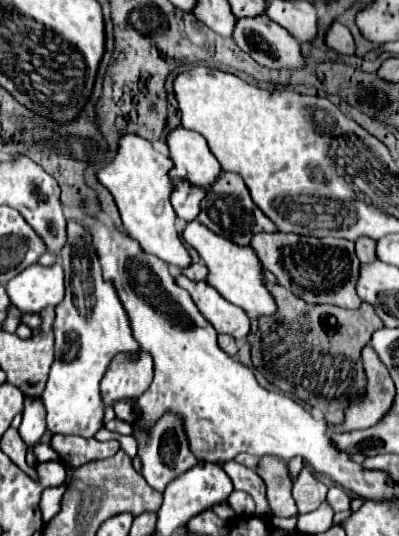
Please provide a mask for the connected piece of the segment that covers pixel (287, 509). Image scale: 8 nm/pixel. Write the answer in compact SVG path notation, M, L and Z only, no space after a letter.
M267 456L259 460L257 472L267 486L267 502L271 506L273 516L293 516L297 508L291 498L293 482L289 478L287 464L283 460Z

